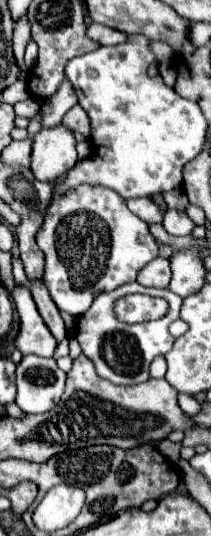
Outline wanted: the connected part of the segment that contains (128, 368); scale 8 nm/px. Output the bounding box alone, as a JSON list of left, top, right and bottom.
[76,282,182,384]

